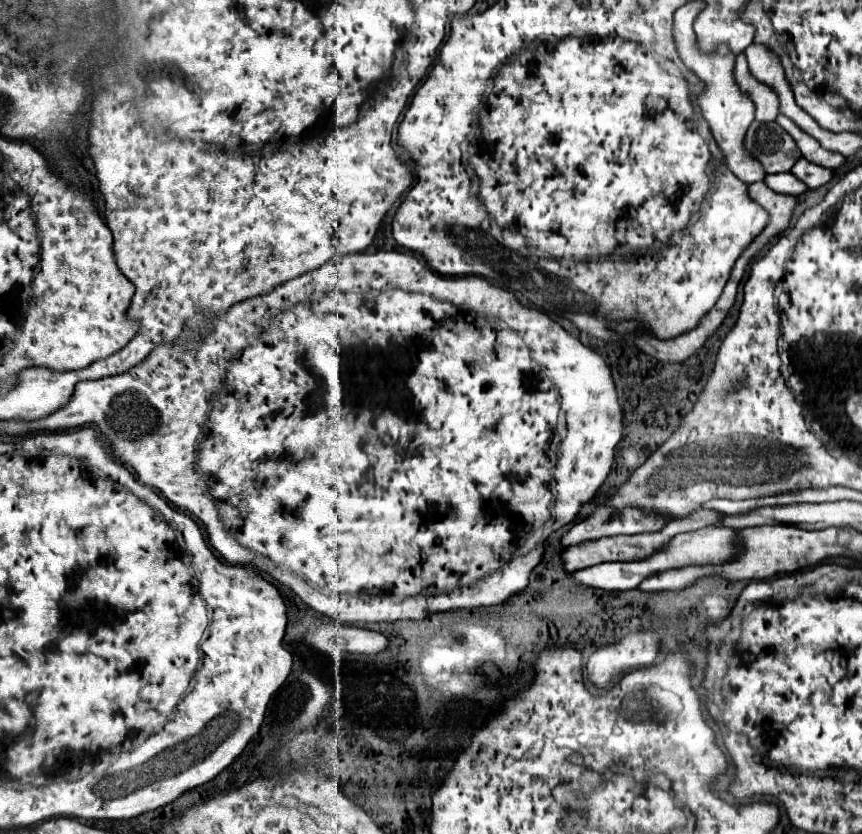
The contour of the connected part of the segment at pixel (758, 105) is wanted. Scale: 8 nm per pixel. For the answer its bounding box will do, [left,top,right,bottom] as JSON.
[734,54,780,122]

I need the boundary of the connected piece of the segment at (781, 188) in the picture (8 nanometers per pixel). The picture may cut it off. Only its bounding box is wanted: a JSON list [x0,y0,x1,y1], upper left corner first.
[764,172,806,196]

